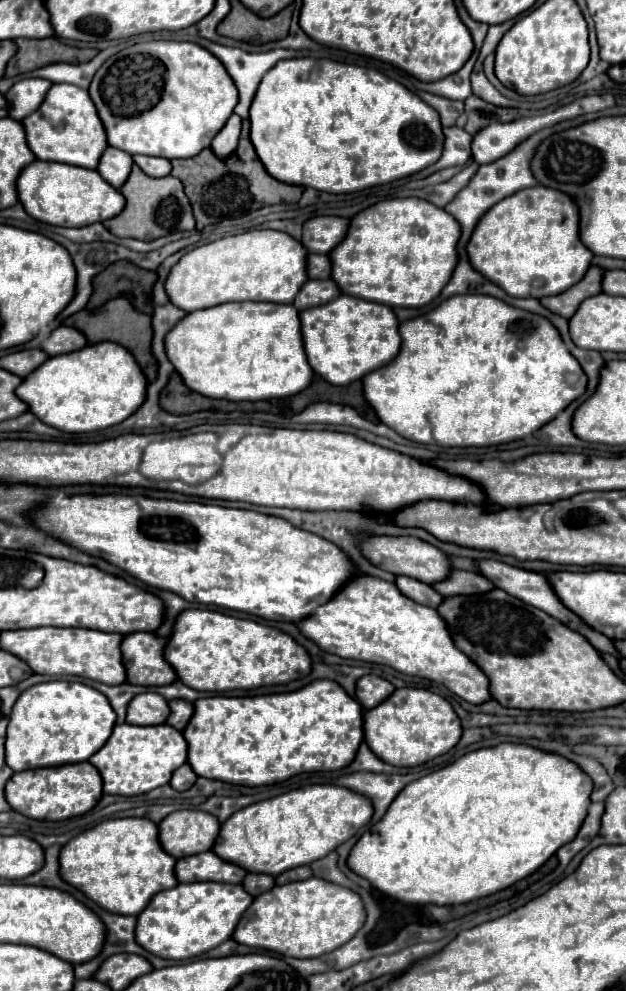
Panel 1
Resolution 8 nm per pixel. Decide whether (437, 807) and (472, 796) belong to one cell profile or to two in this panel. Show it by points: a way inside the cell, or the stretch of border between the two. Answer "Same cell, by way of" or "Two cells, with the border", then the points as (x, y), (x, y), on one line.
Same cell, by way of (472, 792)

